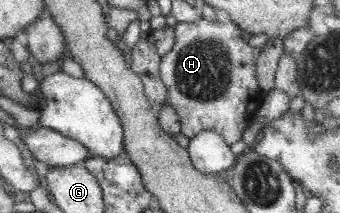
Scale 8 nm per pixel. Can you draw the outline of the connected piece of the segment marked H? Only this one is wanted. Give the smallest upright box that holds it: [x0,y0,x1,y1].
[160,18,264,145]

